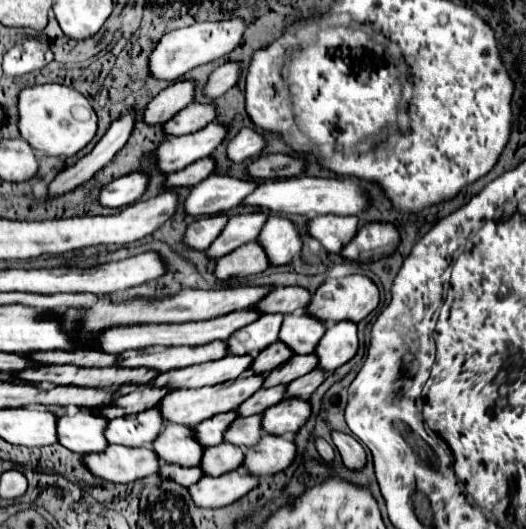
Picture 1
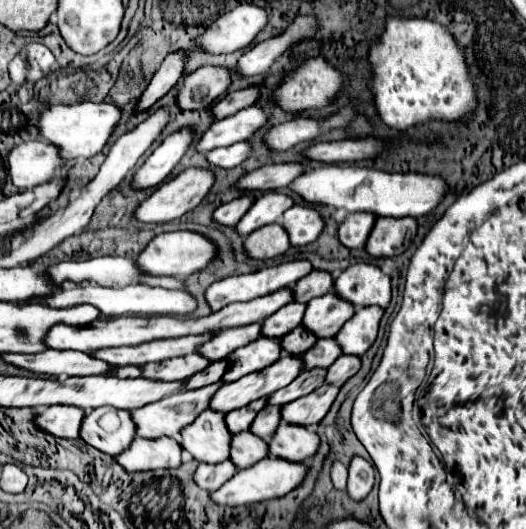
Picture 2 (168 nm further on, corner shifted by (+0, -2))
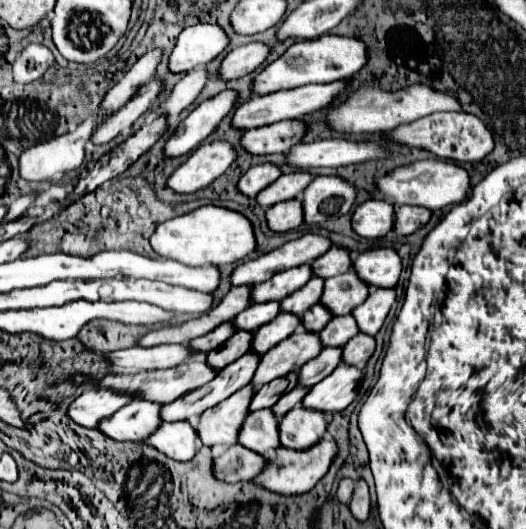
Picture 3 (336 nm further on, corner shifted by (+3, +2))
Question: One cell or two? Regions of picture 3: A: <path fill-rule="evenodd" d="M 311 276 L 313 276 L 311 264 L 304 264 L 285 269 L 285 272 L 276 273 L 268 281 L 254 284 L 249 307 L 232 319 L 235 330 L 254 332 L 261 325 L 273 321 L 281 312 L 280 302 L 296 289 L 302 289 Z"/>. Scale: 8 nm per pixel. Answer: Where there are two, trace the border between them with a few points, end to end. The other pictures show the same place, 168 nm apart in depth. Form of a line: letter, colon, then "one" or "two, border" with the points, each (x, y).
A: two, border (280, 301), (264, 300), (250, 304)

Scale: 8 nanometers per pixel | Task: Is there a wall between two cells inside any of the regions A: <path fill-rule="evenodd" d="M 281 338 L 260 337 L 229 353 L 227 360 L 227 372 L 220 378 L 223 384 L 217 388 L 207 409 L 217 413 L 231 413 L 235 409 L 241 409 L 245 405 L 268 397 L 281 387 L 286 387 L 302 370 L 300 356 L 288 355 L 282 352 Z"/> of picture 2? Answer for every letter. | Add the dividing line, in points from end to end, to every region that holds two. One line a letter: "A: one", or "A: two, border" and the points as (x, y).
A: two, border (281, 351), (273, 363), (268, 364), (261, 370), (249, 372), (237, 380), (223, 384)

